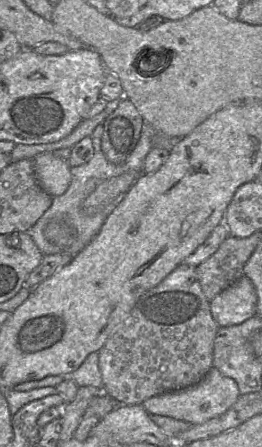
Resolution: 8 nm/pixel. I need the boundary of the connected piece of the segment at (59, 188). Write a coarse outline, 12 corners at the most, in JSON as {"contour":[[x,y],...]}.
{"contour":[[45,152],[32,159],[36,178],[52,198],[71,181],[68,162]]}

